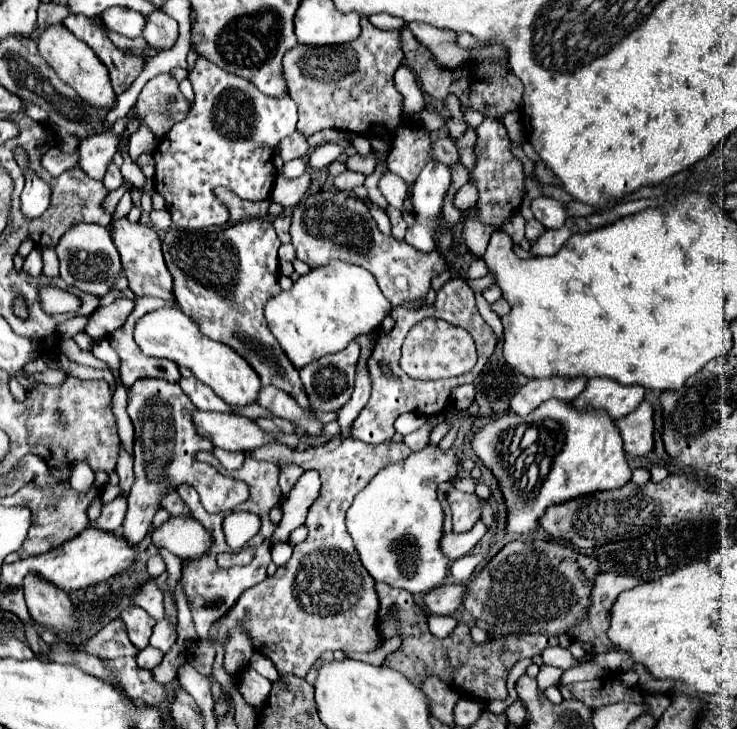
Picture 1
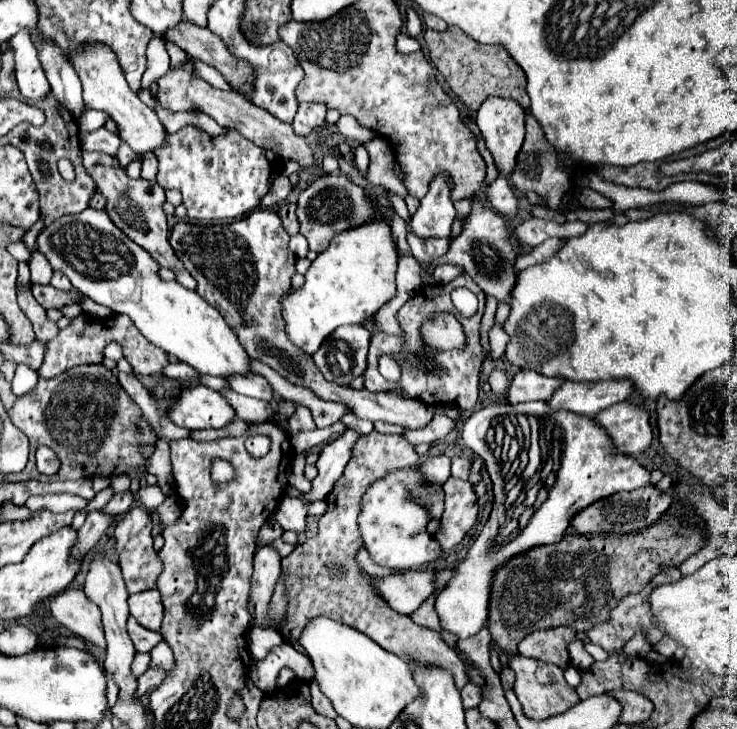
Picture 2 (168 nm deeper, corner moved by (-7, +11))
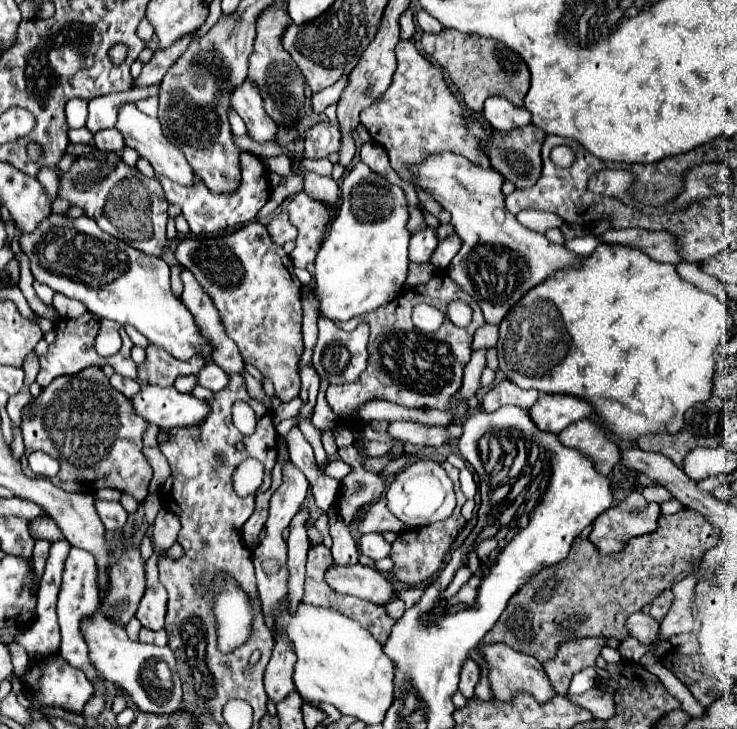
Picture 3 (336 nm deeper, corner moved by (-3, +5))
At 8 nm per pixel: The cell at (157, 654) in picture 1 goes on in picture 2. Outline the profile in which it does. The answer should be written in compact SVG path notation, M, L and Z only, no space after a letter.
M137 652L135 658L133 658L133 664L131 664L131 672L135 678L139 678L145 670L147 670L147 664L149 664L149 654L141 654Z

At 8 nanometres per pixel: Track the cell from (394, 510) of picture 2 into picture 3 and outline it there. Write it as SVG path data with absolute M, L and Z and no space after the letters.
M379 532L363 534L359 544L361 544L361 552L365 556L369 556L371 560L381 560L381 558L389 556L389 542Z

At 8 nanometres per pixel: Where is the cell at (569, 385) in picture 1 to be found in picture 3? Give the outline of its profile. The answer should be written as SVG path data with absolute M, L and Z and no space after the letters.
M505 378L503 382L499 382L495 388L491 388L485 394L483 408L485 408L485 412L495 412L497 408L507 406L507 404L515 404L515 406L521 406L521 408L531 408L537 400L539 400L537 390L523 390L523 388L515 386L513 382L509 382Z

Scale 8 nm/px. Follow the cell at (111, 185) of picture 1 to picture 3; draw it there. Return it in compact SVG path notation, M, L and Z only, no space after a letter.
M115 128L101 130L95 134L93 144L101 152L119 152L119 150L123 150L123 136Z

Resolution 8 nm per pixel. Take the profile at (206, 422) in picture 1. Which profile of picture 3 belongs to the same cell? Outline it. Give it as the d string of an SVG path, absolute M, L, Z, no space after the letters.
M143 384L139 394L133 398L133 406L135 412L139 416L143 416L147 422L157 424L159 428L189 428L189 426L199 426L211 412L209 404L205 400L195 398L193 394L181 394L175 390L175 386L151 386L151 384Z

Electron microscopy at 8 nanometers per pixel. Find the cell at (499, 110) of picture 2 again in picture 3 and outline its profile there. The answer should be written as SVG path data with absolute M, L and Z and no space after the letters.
M491 96L485 100L483 118L499 134L509 134L511 130L527 126L531 122L531 114L525 108L513 106L503 96Z

